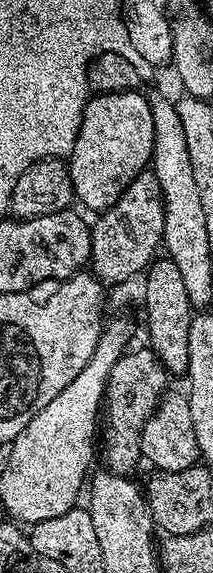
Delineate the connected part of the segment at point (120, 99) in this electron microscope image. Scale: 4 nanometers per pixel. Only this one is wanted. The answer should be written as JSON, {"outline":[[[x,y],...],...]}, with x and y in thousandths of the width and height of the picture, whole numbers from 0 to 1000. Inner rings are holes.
{"outline":[[[634,155],[455,164],[418,169],[394,183],[366,244],[347,244],[347,258],[310,281],[352,351],[413,366],[512,366],[610,314],[700,295],[723,258],[723,202],[709,176],[657,162]]]}

